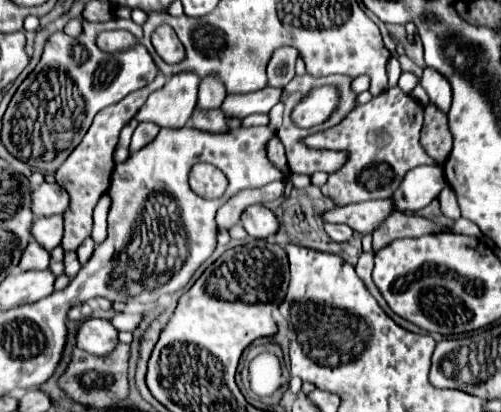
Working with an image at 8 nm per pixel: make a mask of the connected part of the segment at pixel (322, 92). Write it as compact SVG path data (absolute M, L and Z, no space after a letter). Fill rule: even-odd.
M333 86L313 88L313 92L303 96L303 100L295 106L295 112L291 112L291 118L299 128L308 129L320 125L335 110L337 102L339 102L339 96Z

